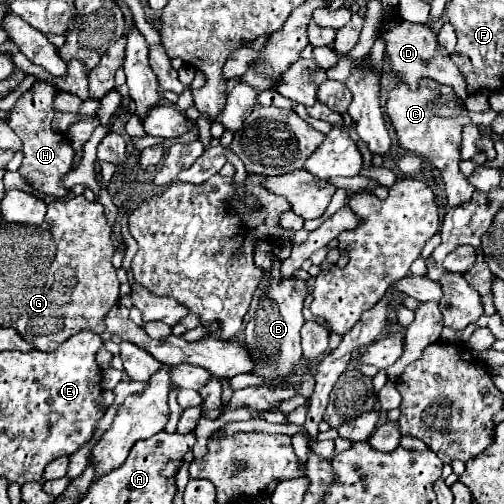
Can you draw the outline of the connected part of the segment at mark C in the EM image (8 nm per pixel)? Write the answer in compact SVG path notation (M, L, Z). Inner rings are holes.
M422 79L416 91L410 91L404 85L404 95L398 97L398 85L388 93L386 101L386 115L390 117L398 136L398 143L406 151L414 155L422 155L434 167L440 169L444 185L446 185L446 199L448 207L456 207L462 201L468 201L474 193L470 187L468 177L460 171L460 143L462 143L462 129L466 125L466 105L462 99L454 95L454 89L440 85L432 79Z

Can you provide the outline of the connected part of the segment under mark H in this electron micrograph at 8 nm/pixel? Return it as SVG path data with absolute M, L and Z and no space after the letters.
M34 83L30 91L22 93L10 113L10 127L22 141L24 161L20 165L20 175L26 177L34 189L44 191L52 197L66 197L68 189L60 185L60 175L72 169L72 145L66 135L50 129L54 117L54 87L48 83Z

